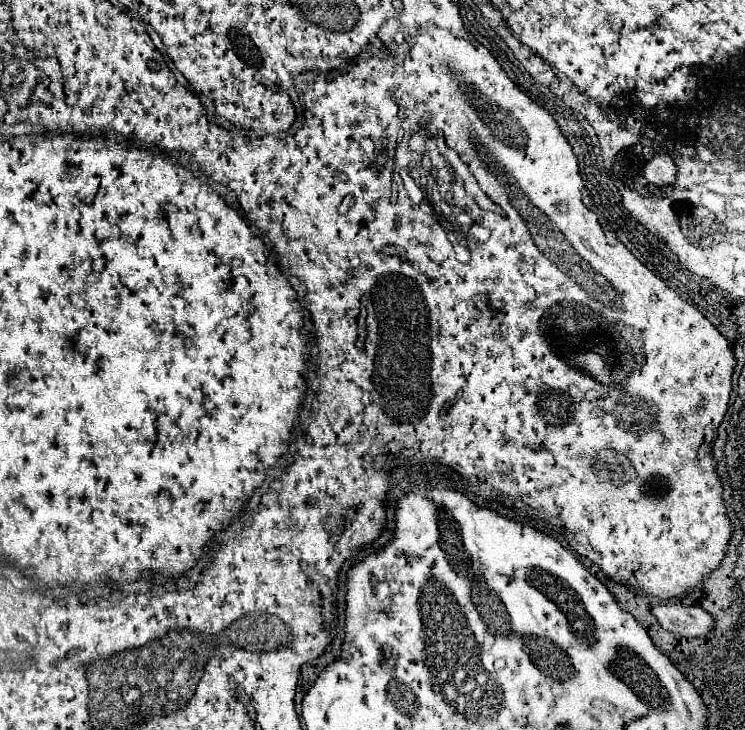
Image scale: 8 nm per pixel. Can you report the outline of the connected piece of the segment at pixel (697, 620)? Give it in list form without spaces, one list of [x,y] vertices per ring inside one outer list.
[[[655,603],[651,613],[657,617],[663,629],[681,637],[705,637],[715,629],[715,619],[701,607],[687,607],[681,603]]]

